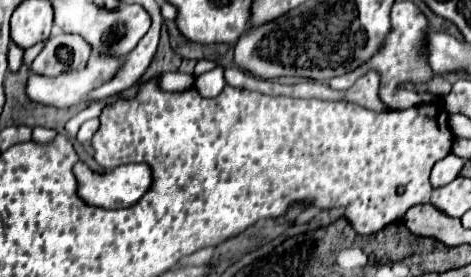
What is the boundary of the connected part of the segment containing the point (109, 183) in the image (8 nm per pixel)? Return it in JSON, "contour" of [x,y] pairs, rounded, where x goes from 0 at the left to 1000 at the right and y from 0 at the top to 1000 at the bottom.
{"contour":[[[163,585],[155,606],[159,635],[163,635],[163,700],[172,722],[180,722],[193,744],[214,744],[227,758],[248,758],[248,751],[274,751],[278,736],[287,736],[295,722],[295,708],[304,708],[316,671],[321,671],[321,606],[312,592],[274,592],[274,599],[248,599],[231,621],[206,628],[197,621],[185,592]]]}

